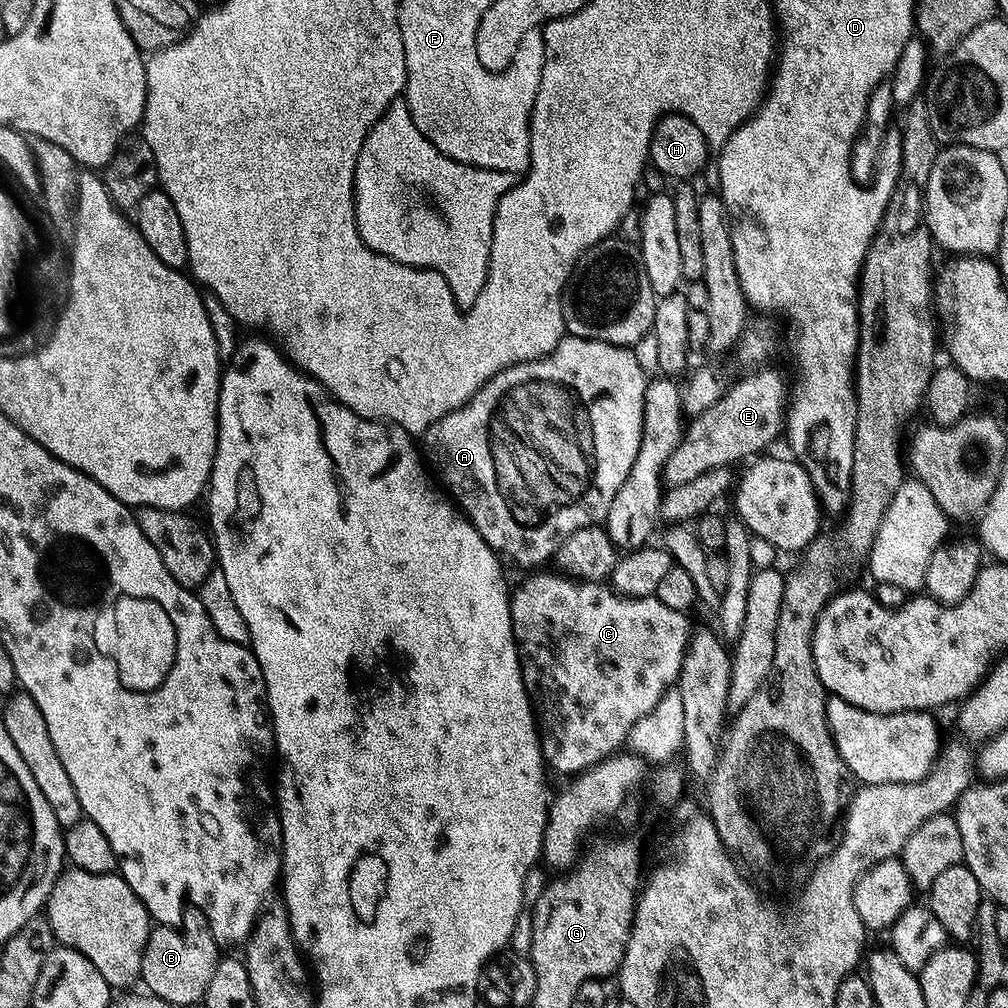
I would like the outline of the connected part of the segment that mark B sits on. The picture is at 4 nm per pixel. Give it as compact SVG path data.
M156 926L148 935L148 941L142 954L142 966L140 967L140 980L145 984L147 991L153 996L170 1002L173 1006L180 1004L199 1005L206 994L206 986L210 986L210 978L214 978L214 970L218 959L218 945L211 935L200 932L179 932L176 926Z

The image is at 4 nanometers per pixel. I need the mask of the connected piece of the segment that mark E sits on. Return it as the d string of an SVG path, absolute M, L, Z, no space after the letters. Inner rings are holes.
M768 367L749 371L752 373L742 377L733 388L729 387L718 398L718 402L710 406L710 410L702 410L702 414L687 421L684 439L664 463L662 480L668 488L682 486L699 478L701 474L706 474L706 470L728 468L739 460L747 461L771 449L768 447L779 436L781 439L786 428L786 405L790 400L790 388L787 383L784 385L784 376L778 369Z

